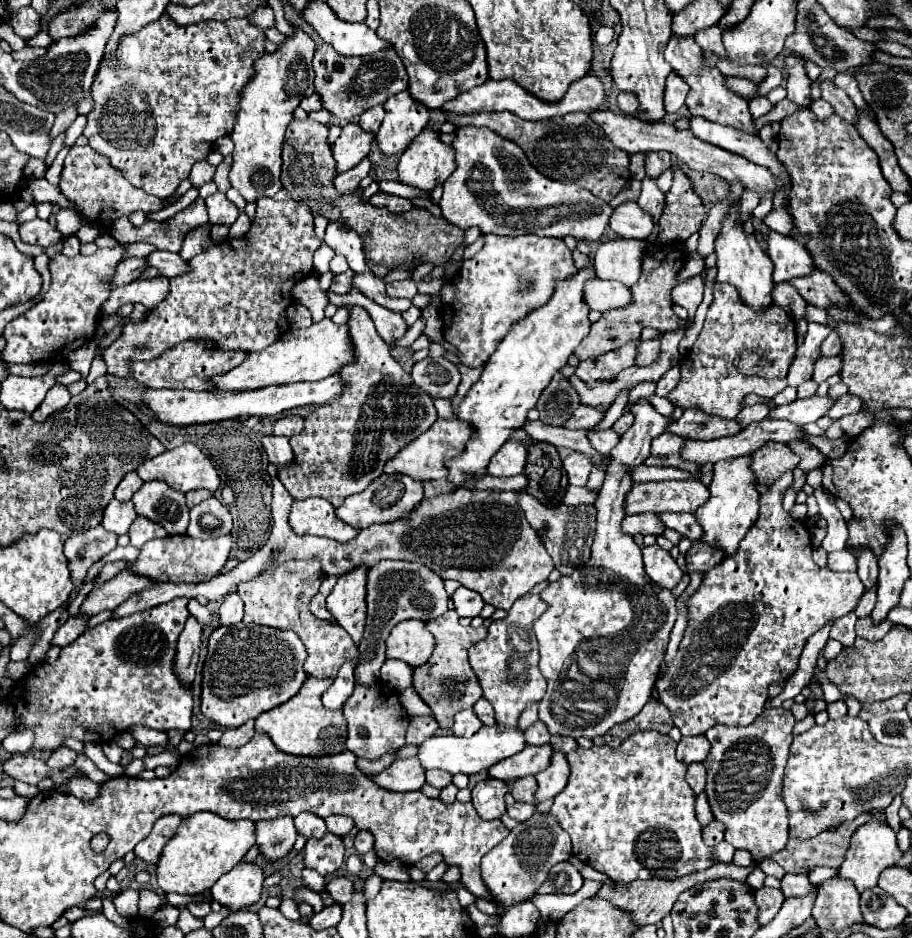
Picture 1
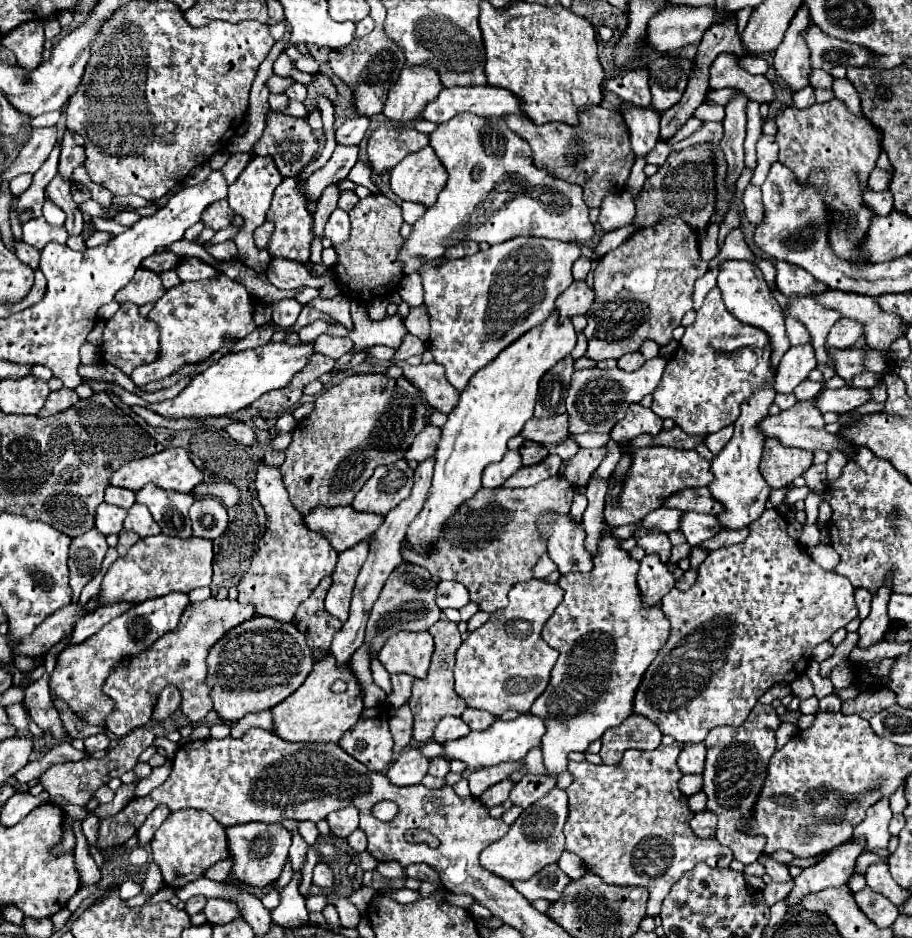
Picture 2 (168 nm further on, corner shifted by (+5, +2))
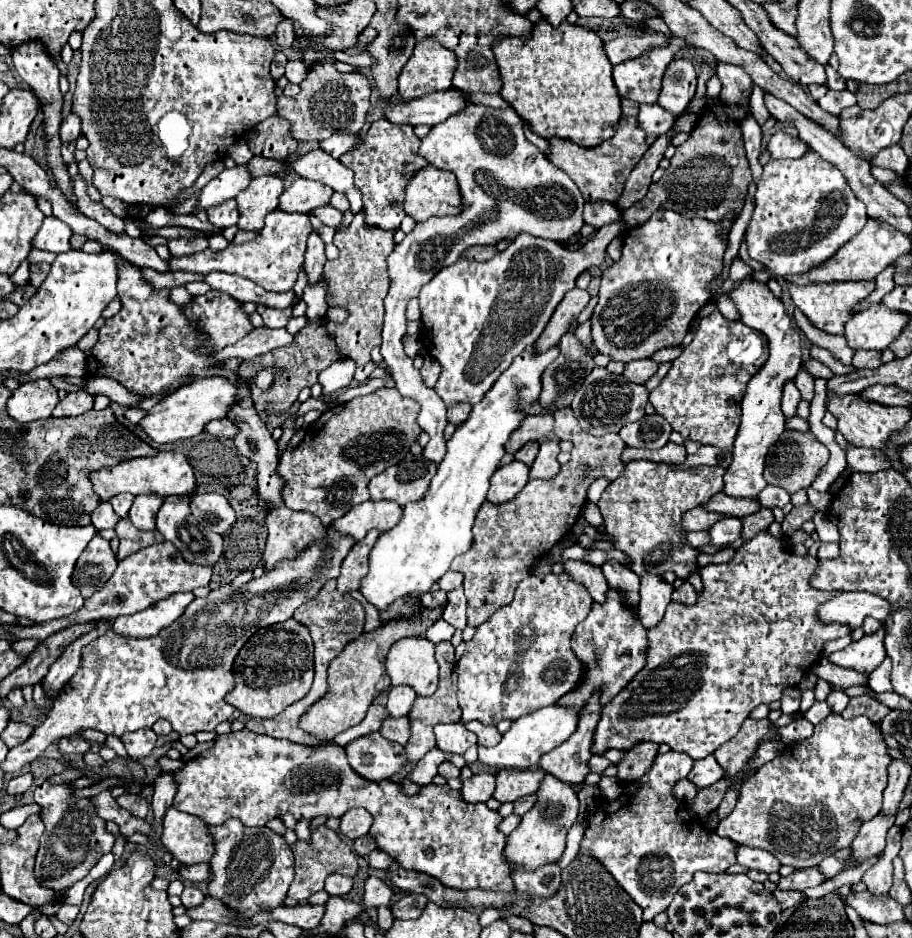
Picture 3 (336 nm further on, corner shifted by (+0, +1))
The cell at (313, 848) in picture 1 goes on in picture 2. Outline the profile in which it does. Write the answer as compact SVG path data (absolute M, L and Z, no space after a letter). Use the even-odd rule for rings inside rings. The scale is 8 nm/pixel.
M318 863L314 867L314 885L322 887L322 889L328 889L334 885L334 873L330 869L330 865L326 863Z

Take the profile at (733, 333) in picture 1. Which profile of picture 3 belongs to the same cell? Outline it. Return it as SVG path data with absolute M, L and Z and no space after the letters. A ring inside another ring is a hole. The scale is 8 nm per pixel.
M713 310L709 316L701 318L693 342L683 348L677 360L673 360L669 374L651 392L649 402L685 440L731 450L739 430L745 386L763 366L767 358L765 348L763 334L751 330L741 320L727 322L723 314Z

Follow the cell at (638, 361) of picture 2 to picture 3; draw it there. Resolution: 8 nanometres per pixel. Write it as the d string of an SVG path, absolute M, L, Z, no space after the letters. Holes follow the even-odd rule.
M635 360L635 362L627 362L625 364L625 378L631 382L639 382L645 384L655 372L657 372L657 362L653 360Z

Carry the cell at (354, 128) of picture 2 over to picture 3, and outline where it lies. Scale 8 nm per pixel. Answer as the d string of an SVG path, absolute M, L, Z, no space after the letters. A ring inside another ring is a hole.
M333 134L331 138L321 142L321 150L325 150L333 158L341 158L347 154L347 150L355 148L355 142L359 142L359 134Z

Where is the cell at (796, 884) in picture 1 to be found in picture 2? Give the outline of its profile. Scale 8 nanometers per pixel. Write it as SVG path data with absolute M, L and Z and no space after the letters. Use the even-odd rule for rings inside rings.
M760 855L758 861L764 865L766 869L766 875L772 877L772 881L788 881L790 875L788 875L788 867L784 863L778 863L776 859L768 857L768 855Z

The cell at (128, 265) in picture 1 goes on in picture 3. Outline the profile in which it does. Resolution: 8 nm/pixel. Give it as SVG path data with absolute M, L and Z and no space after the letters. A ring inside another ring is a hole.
M273 210L265 218L265 228L253 240L243 242L239 246L229 244L221 252L213 252L207 248L203 252L189 254L185 258L171 258L169 266L175 272L183 270L183 272L193 272L193 274L207 274L211 270L219 270L219 272L249 278L271 292L287 292L293 288L297 280L299 266L303 264L305 240L311 230L313 226L307 214L283 214L283 210Z

